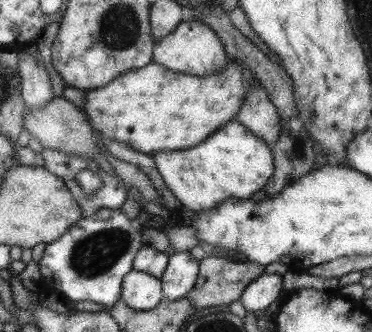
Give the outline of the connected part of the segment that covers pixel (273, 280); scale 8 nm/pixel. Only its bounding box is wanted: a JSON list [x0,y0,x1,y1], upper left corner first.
[240,273,284,313]

